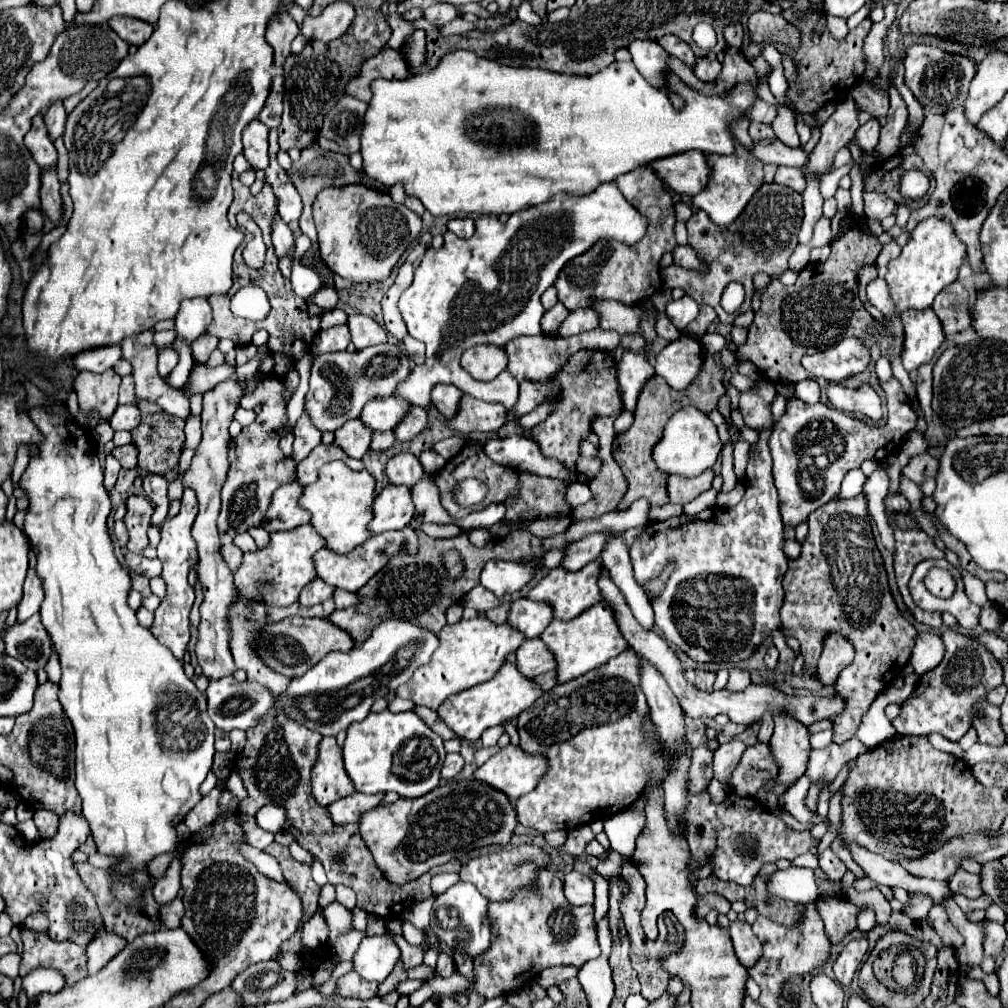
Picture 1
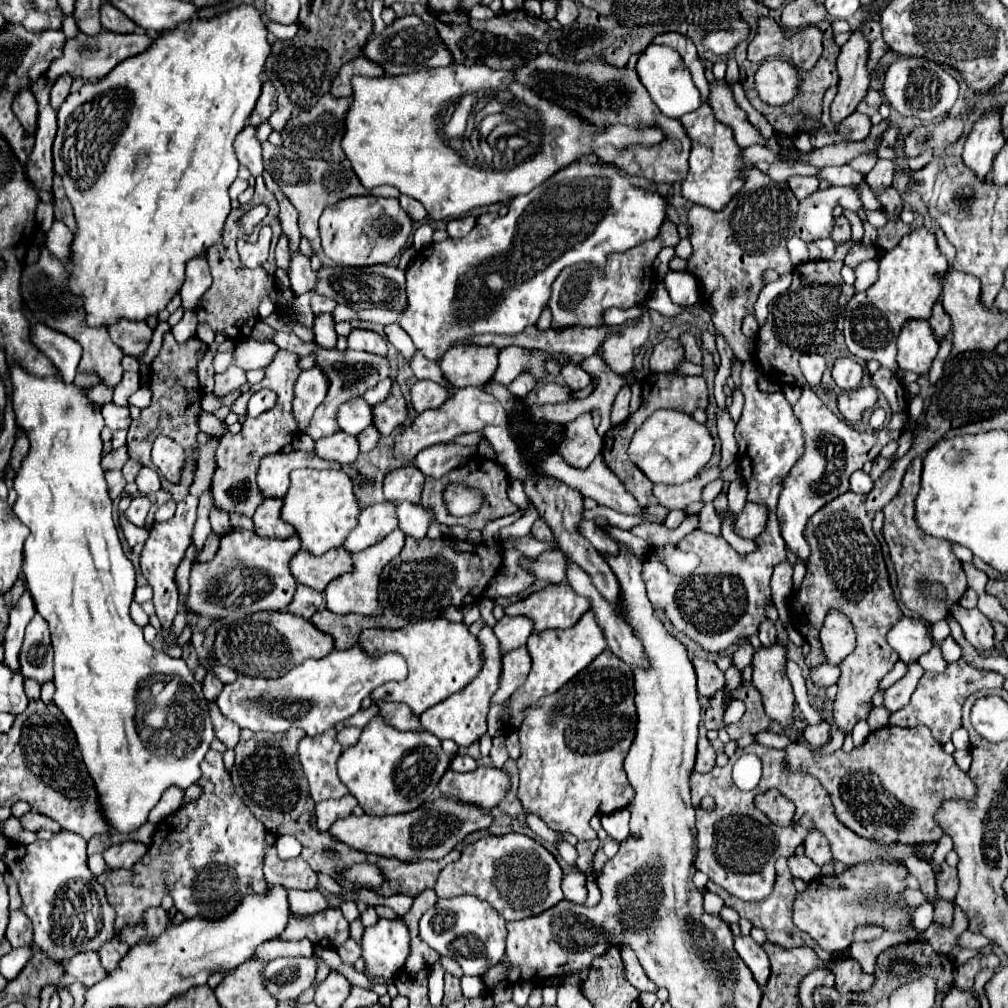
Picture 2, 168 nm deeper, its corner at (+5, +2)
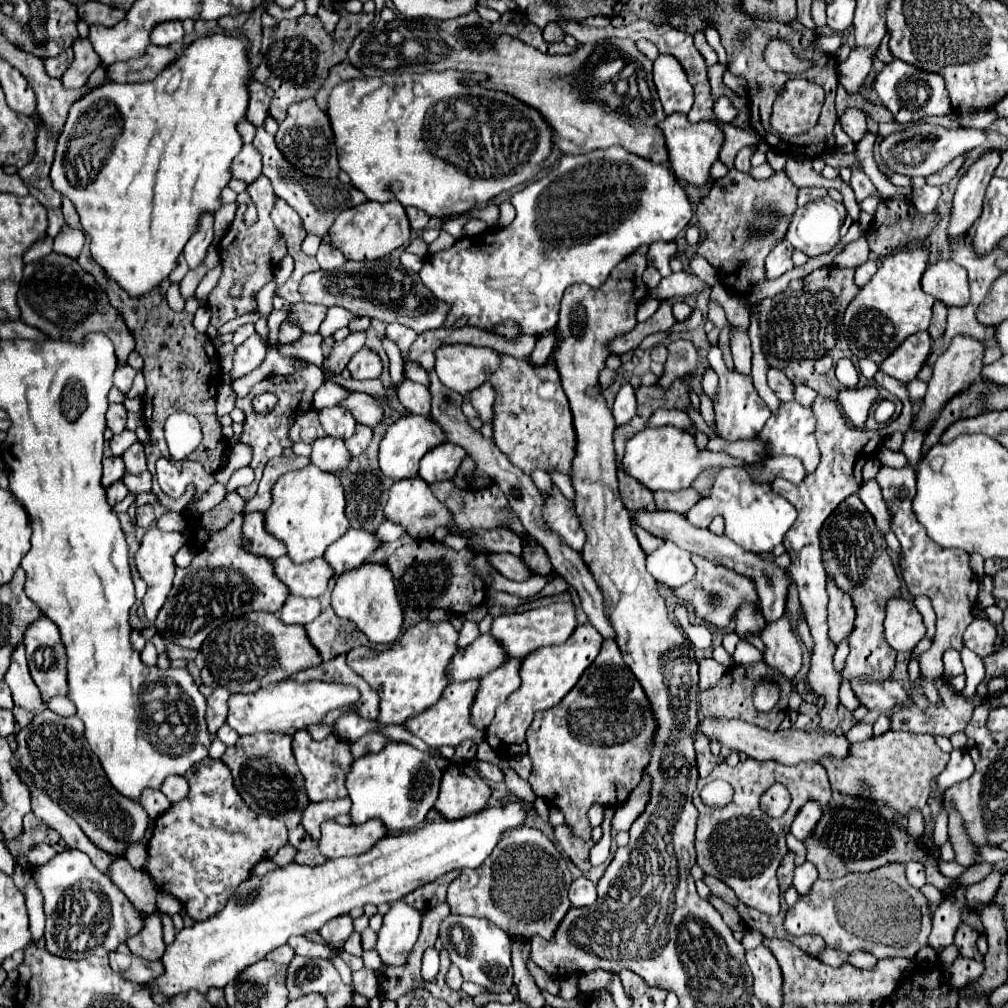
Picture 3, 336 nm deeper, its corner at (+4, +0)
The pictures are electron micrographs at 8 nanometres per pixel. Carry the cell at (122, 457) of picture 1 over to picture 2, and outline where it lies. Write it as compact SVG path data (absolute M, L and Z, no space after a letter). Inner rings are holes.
M121 446L121 448L117 448L117 450L111 450L109 454L105 454L103 456L103 468L105 470L121 470L123 466L125 466L125 462L129 460L129 456L127 456L127 448L125 446Z

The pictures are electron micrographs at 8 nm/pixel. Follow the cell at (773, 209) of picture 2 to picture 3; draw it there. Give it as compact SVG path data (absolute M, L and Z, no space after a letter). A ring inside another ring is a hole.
M730 170L724 178L718 178L714 182L708 196L698 204L696 216L698 216L700 228L706 232L706 240L700 242L698 246L698 256L704 256L712 266L716 266L722 282L730 286L730 290L736 292L738 296L746 296L756 282L766 278L764 260L770 254L772 246L784 240L792 212L796 210L796 196L798 196L798 188L792 184L792 180L786 176L784 170L774 172L774 176L766 180L754 180L750 174Z

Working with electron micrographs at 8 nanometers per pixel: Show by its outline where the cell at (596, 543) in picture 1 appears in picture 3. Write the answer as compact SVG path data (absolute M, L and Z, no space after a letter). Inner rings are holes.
M488 554L488 564L500 572L508 580L526 580L530 578L528 572L524 572L524 564L520 564L520 556L514 554Z

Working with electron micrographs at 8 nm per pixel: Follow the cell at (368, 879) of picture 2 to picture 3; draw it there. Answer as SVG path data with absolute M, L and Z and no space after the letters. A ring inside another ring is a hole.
M512 800L504 806L480 810L452 822L442 820L424 824L414 832L388 834L368 852L352 858L326 860L326 864L314 868L290 862L266 876L252 874L236 888L222 912L204 922L196 922L190 928L182 928L176 934L176 940L162 956L166 968L164 976L148 984L148 988L166 996L190 990L206 996L210 988L224 988L240 974L240 970L286 944L290 936L318 932L328 920L348 914L352 908L402 900L406 894L422 884L434 882L450 870L478 868L508 830L526 822L526 816L528 808L520 800Z

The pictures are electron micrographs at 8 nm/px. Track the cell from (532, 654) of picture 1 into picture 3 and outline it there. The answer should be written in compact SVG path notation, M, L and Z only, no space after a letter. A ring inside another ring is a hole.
M514 660L512 664L502 664L500 668L484 676L484 680L480 680L480 686L476 690L472 710L470 710L470 722L478 730L484 732L488 728L488 724L494 718L494 710L518 688L520 684L518 670L520 670L520 664L516 664Z

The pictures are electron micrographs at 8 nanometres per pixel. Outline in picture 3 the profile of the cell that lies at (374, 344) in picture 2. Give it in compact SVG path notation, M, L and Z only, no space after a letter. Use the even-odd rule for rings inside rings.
M366 346L352 356L348 362L348 370L352 372L354 380L366 380L366 378L378 378L382 372L382 362L376 352L368 350Z

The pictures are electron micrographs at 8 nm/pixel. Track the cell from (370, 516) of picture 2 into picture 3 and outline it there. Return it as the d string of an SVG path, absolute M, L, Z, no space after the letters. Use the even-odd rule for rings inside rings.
M348 530L328 552L324 552L324 560L332 568L334 576L350 572L358 568L368 556L376 552L376 536L364 530Z

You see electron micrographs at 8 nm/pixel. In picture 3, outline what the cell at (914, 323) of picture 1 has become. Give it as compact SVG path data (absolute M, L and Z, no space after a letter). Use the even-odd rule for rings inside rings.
M918 332L916 336L904 340L904 344L900 344L900 348L896 348L896 352L892 352L892 356L888 356L878 368L884 374L900 380L902 384L908 384L926 364L930 350L932 338L928 336L928 332Z

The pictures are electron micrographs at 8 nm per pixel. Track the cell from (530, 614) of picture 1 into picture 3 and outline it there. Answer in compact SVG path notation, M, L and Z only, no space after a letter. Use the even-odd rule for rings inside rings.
M482 634L470 646L460 648L446 668L448 682L466 682L480 680L490 674L496 666L504 664L504 652L492 636Z

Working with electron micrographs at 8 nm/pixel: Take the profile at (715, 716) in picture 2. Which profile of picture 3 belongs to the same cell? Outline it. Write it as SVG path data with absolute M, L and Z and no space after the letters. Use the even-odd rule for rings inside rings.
M760 660L760 662L756 662L756 664L740 664L740 666L728 668L728 672L720 678L720 684L716 684L714 688L708 688L708 690L702 690L702 692L700 692L698 702L700 702L700 708L702 708L704 716L716 718L740 718L740 720L746 720L746 722L750 722L750 724L762 726L762 728L772 730L772 732L778 730L780 722L784 720L786 708L788 708L788 694L790 694L790 690L792 690L792 682L790 682L790 680L784 680L784 682L778 680L778 684L780 684L780 688L782 688L780 702L774 706L772 712L762 714L762 712L756 712L754 706L752 706L752 690L754 690L756 680L762 678L762 676L776 678L776 676L772 674L772 668L770 668L764 660Z

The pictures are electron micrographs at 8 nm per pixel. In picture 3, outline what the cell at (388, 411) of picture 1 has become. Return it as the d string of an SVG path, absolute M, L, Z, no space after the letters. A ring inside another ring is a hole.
M334 406L334 408L324 408L318 412L320 424L324 432L332 438L342 438L348 440L356 428L356 422L352 420L350 412L344 412L344 408Z

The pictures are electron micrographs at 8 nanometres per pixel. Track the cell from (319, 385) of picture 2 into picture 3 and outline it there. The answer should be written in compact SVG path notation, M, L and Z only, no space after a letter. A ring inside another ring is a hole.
M350 332L342 342L336 342L332 346L332 356L326 358L326 368L334 372L342 372L348 360L364 346L364 342L366 342L366 332Z

